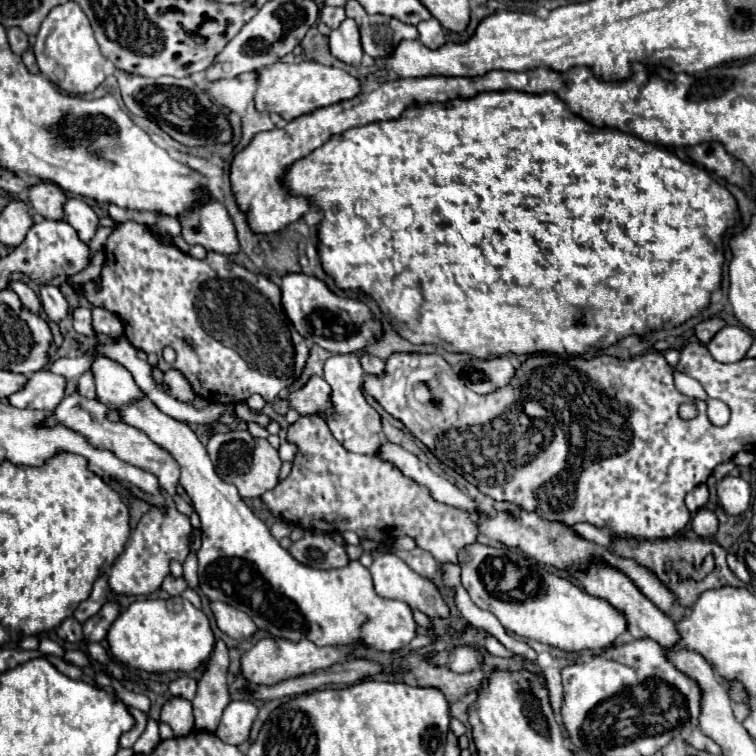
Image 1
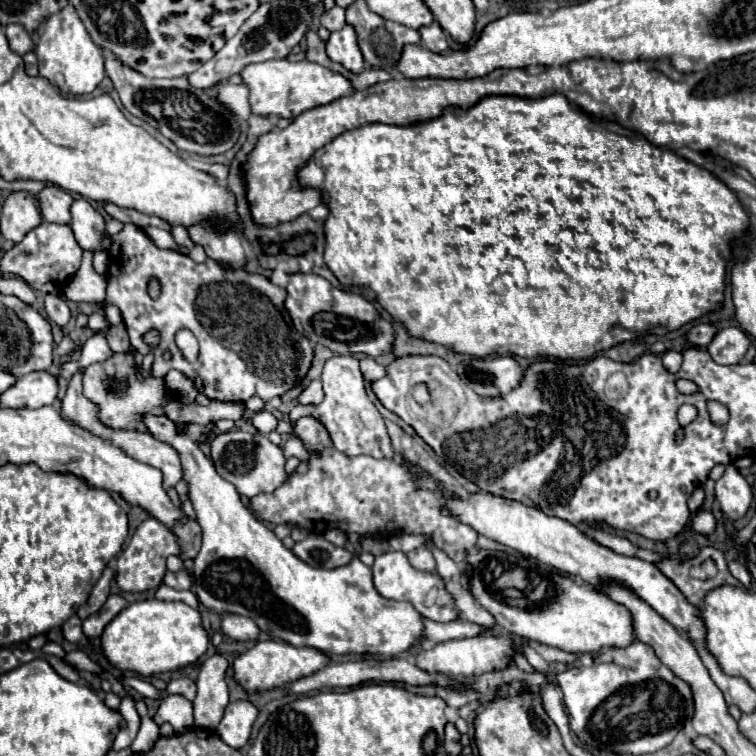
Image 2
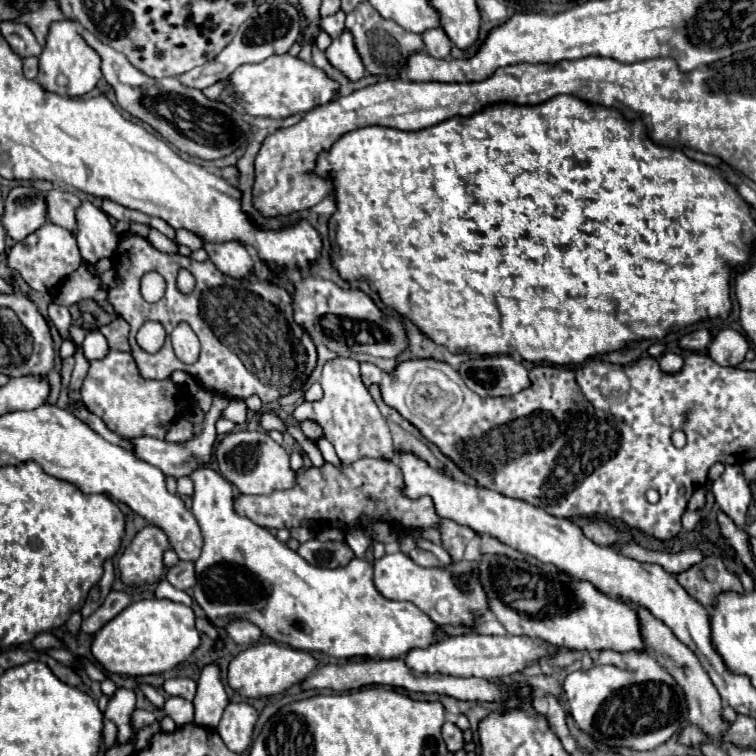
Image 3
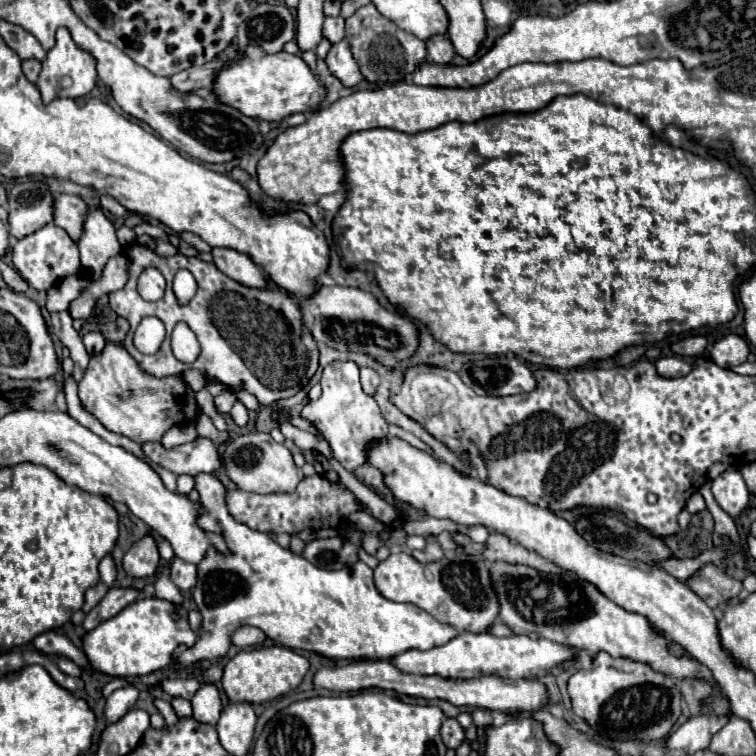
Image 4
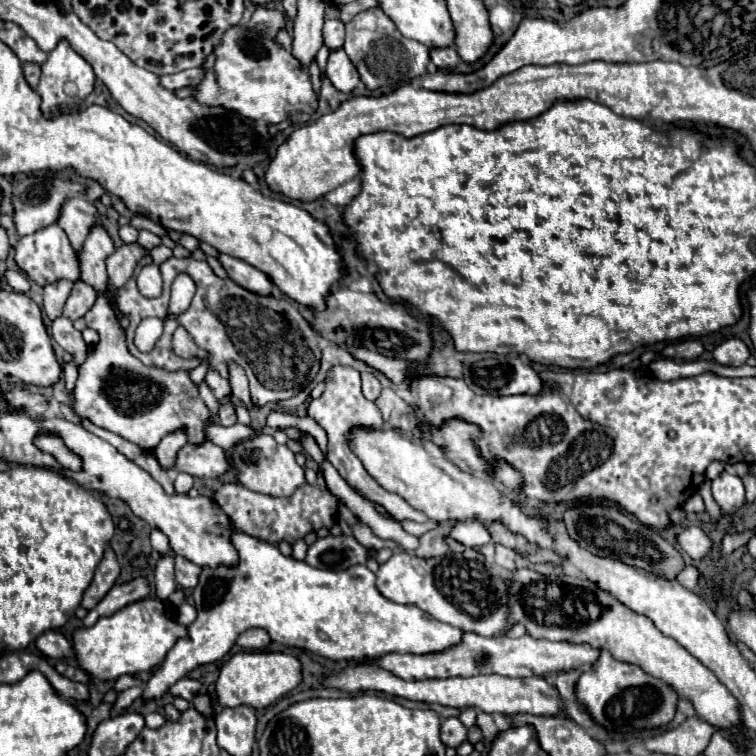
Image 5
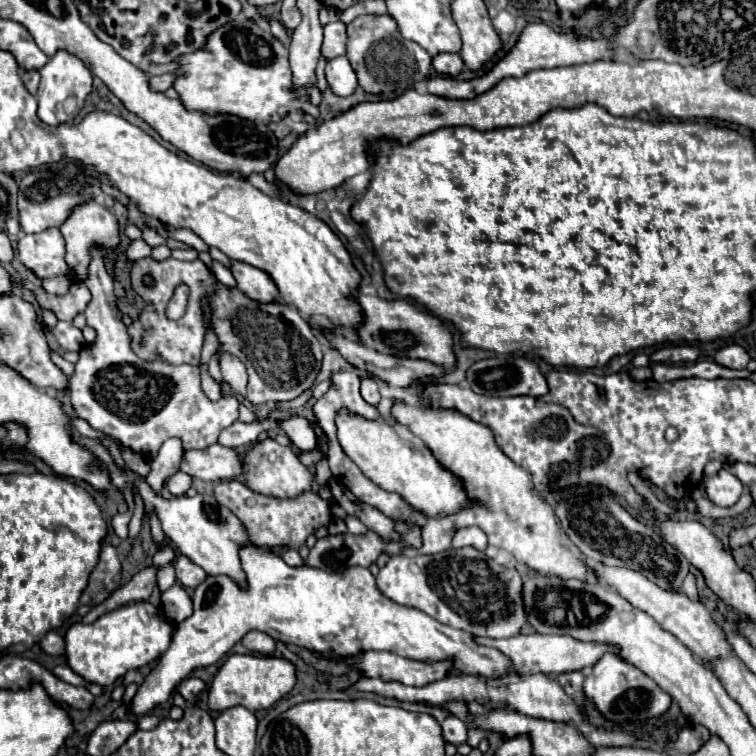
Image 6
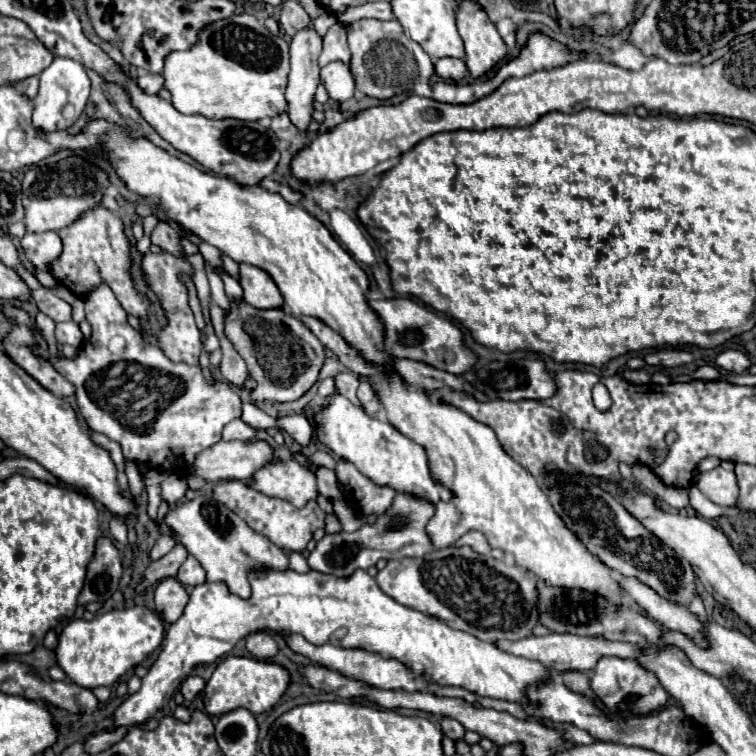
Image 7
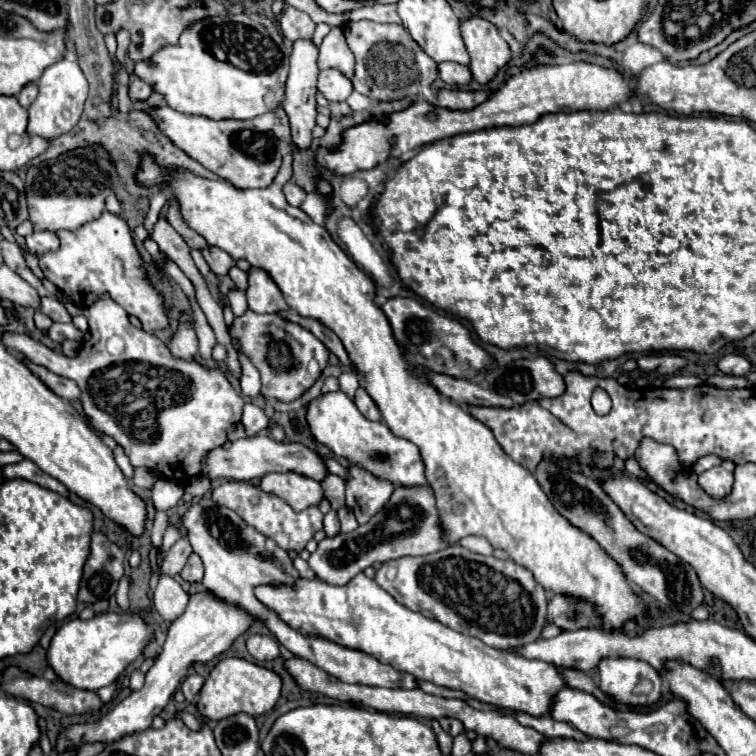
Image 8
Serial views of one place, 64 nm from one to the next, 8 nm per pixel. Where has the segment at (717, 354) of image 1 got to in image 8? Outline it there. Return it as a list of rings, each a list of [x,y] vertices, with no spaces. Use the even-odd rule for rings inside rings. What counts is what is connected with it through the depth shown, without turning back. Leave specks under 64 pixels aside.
[[[728,354],[724,356],[720,362],[718,362],[718,368],[720,372],[724,374],[732,374],[732,376],[746,376],[752,368],[752,364],[744,358],[744,356],[738,356],[738,354]]]

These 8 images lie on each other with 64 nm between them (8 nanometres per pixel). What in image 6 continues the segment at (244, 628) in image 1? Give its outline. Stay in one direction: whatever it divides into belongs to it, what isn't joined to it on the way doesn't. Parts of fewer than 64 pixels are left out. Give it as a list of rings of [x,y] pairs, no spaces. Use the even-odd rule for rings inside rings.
[[[248,632],[244,638],[242,638],[242,644],[254,652],[254,654],[262,654],[262,656],[272,656],[274,654],[274,648],[276,648],[276,642],[274,638],[270,638],[268,634],[264,632]]]

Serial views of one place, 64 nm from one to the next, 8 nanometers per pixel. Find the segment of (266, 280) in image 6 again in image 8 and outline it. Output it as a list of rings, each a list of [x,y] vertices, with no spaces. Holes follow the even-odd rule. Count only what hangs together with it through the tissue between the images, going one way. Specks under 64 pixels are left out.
[[[258,268],[250,270],[246,296],[248,296],[250,310],[258,314],[278,314],[282,310],[288,310],[288,304],[280,288],[264,270],[258,270]]]

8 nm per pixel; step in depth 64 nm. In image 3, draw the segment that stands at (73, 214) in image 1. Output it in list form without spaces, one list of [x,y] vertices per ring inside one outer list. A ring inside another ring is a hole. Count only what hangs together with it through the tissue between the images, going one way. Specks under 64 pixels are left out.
[[[82,202],[82,206],[76,210],[76,220],[76,240],[82,260],[86,264],[96,264],[102,258],[112,258],[120,236],[114,232],[108,214],[90,202]]]

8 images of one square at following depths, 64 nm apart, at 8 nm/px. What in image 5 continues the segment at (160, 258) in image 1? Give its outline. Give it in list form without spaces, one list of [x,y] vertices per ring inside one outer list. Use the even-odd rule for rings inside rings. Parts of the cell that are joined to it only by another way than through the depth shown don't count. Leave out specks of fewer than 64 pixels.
[[[144,256],[138,266],[134,268],[132,278],[124,284],[124,288],[118,290],[118,300],[116,306],[120,312],[124,312],[130,318],[132,324],[132,336],[128,338],[128,350],[140,358],[146,366],[160,366],[166,370],[192,370],[200,364],[200,358],[180,358],[172,350],[172,334],[178,326],[184,326],[188,334],[192,334],[192,340],[196,346],[204,348],[210,352],[210,366],[216,368],[224,378],[228,378],[226,362],[234,360],[238,362],[250,380],[250,396],[256,402],[256,406],[264,406],[268,402],[280,402],[296,396],[302,392],[318,374],[320,370],[320,348],[318,348],[318,338],[310,324],[304,320],[304,316],[298,312],[298,308],[290,300],[280,300],[274,296],[256,296],[244,288],[240,288],[232,280],[222,280],[218,278],[208,262],[200,262],[194,258],[170,258],[160,266],[160,274],[164,280],[162,294],[158,298],[144,298],[138,288],[136,288],[136,276],[138,272],[146,266],[152,264],[150,256]],[[186,272],[194,284],[196,284],[196,294],[192,298],[190,308],[180,314],[176,320],[166,320],[168,316],[168,300],[170,300],[170,286],[174,278]],[[156,316],[164,320],[164,332],[160,336],[160,352],[138,352],[134,346],[134,330],[140,324],[140,320]]]

